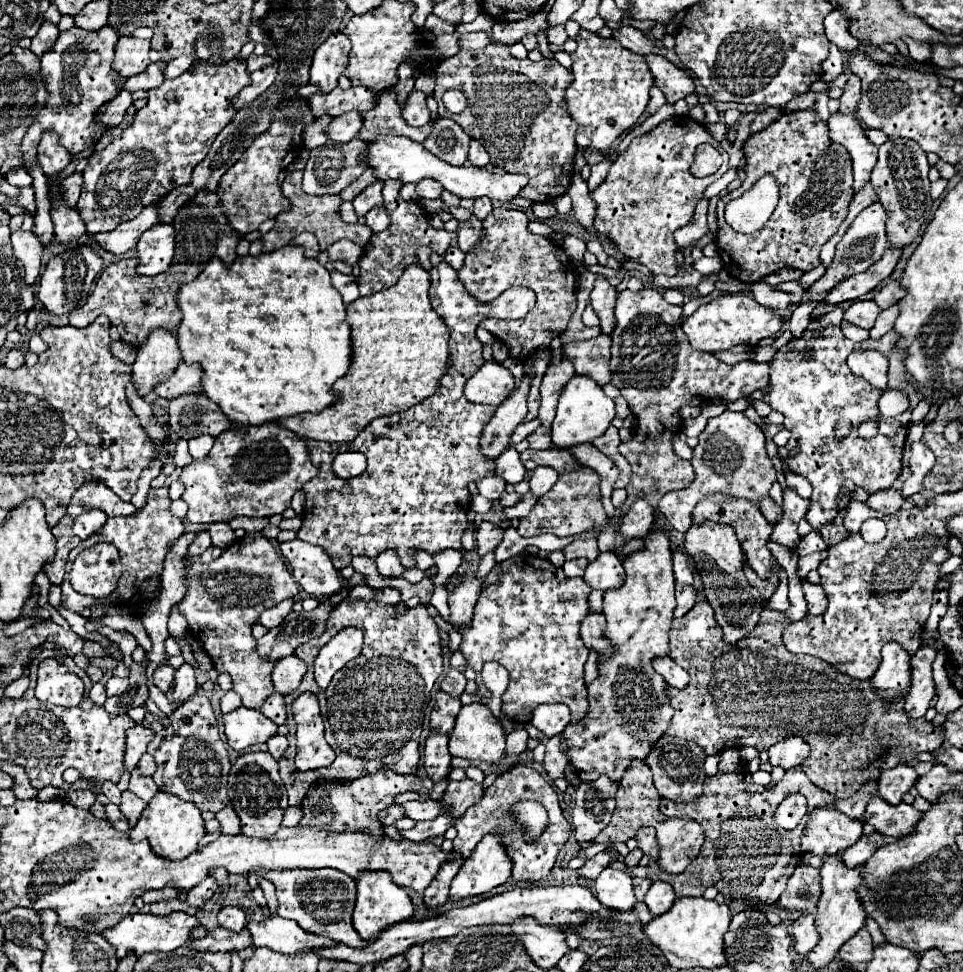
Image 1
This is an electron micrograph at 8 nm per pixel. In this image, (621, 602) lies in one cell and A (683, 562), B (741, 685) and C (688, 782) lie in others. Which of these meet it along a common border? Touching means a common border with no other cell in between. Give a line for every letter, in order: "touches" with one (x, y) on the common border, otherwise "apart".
A: touches (672, 566)
B: touches (671, 707)
C: touches (654, 745)

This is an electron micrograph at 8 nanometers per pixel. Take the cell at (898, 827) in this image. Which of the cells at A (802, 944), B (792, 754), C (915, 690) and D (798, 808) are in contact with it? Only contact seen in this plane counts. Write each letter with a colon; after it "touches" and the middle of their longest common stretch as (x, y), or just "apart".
A: apart
B: apart
C: apart
D: apart

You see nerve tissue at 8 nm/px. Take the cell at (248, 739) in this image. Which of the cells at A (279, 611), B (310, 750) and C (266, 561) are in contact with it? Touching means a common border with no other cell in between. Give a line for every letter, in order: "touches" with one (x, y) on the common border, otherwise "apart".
A: apart
B: apart
C: touches (250, 708)

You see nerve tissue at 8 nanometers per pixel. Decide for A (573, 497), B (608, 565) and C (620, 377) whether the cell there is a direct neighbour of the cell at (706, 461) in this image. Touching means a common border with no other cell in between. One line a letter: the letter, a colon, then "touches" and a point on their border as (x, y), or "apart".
A: apart
B: apart
C: touches (683, 488)

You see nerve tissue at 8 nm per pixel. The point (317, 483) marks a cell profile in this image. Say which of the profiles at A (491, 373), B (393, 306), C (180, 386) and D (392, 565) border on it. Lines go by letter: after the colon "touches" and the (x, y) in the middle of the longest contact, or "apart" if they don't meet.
A: touches (473, 402)
B: touches (441, 378)
C: apart
D: touches (396, 556)

